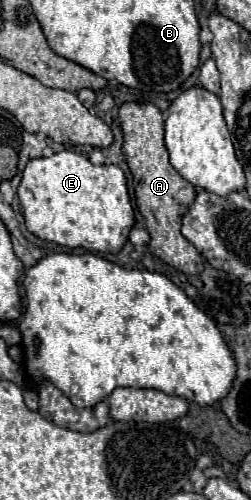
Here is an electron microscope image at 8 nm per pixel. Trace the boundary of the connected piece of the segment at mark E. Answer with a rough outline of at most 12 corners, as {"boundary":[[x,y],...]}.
{"boundary":[[29,160],[27,230],[117,254],[135,222],[123,170]]}

